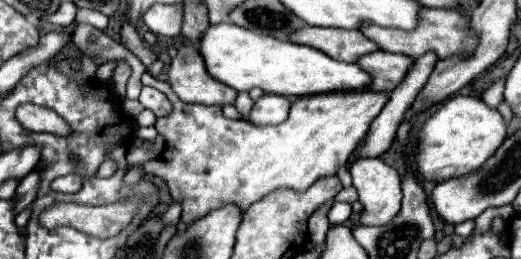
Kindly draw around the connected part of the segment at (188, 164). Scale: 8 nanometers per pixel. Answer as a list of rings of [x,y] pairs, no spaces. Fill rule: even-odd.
[[[150,73],[142,75],[142,85],[150,85],[162,91],[174,105],[172,115],[156,121],[156,129],[166,137],[166,149],[154,161],[142,163],[146,175],[158,175],[166,181],[172,201],[184,207],[182,221],[186,225],[202,219],[212,209],[220,209],[224,205],[238,205],[240,211],[246,211],[252,203],[270,195],[272,191],[286,187],[296,191],[306,191],[320,177],[336,175],[336,171],[348,161],[358,143],[368,133],[370,123],[378,117],[382,107],[388,101],[388,93],[374,91],[348,91],[348,93],[322,93],[312,97],[300,97],[292,103],[290,115],[284,123],[272,127],[256,127],[246,119],[228,119],[218,105],[190,105],[182,103],[172,91],[168,81],[160,81]]]

